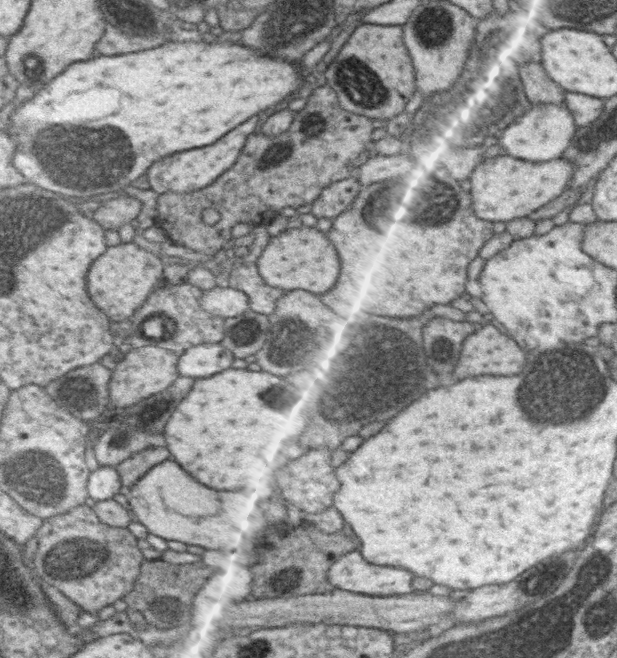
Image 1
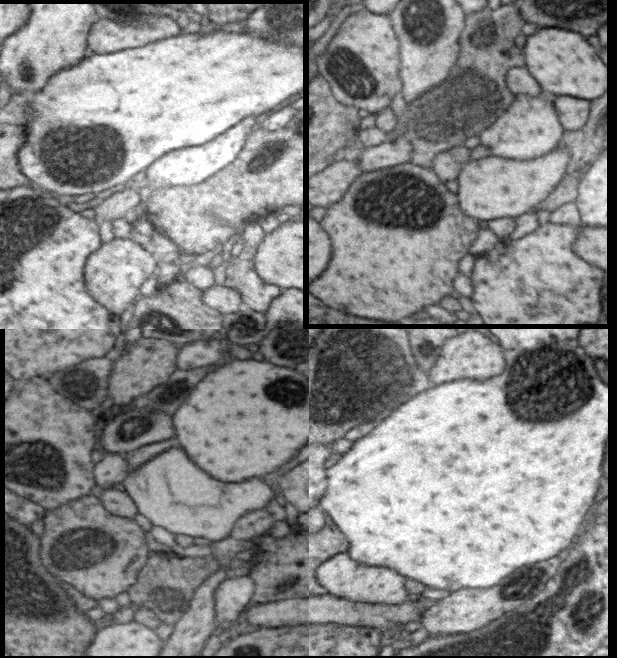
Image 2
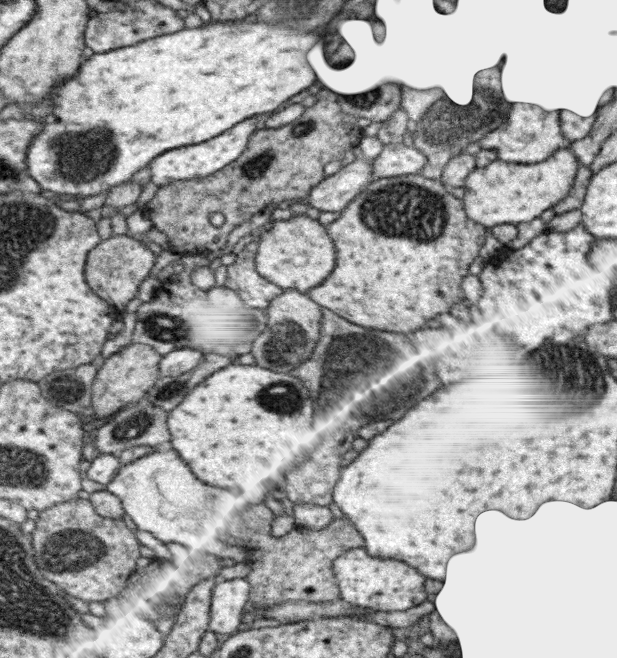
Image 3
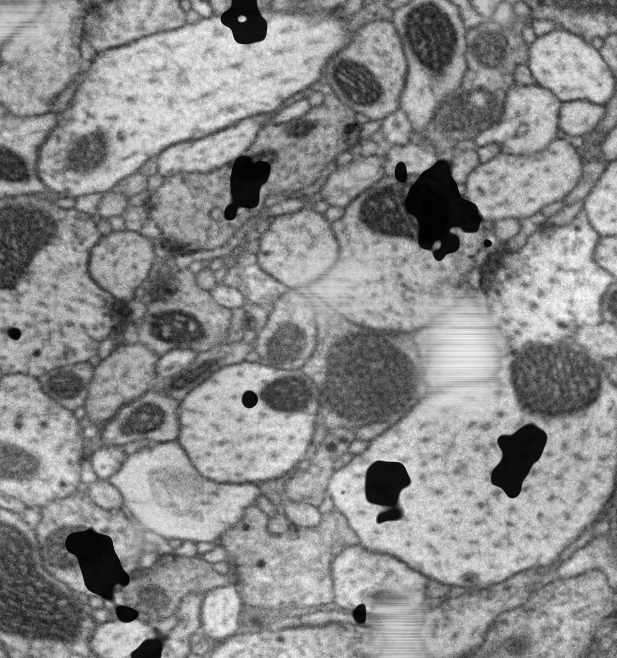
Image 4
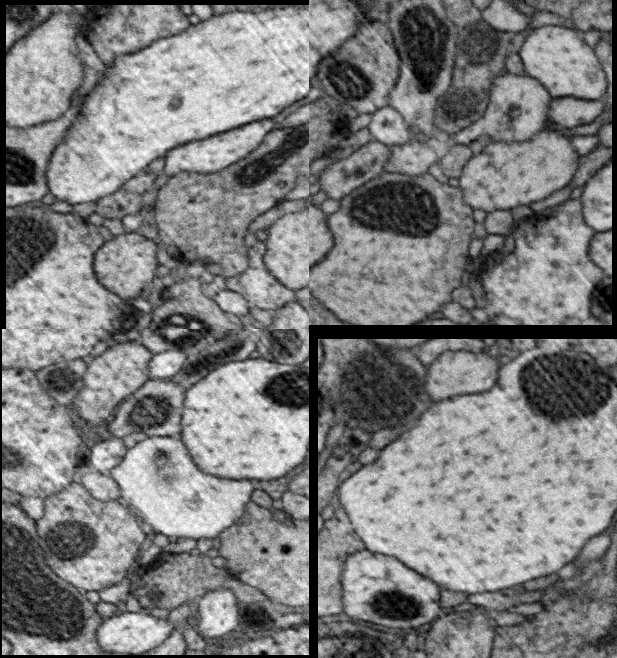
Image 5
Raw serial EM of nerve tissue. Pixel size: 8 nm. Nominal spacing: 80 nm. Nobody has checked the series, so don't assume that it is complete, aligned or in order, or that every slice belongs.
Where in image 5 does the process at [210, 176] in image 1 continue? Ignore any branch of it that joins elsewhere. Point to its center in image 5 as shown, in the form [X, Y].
[216, 154]

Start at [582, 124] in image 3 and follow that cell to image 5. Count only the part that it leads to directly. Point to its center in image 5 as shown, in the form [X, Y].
[569, 112]

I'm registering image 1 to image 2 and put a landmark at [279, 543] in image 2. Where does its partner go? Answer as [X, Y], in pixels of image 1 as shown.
[278, 539]

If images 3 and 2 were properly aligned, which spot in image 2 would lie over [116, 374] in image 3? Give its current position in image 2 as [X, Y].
[124, 369]

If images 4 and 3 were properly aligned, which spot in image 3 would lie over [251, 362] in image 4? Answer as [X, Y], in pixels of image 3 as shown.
[247, 365]

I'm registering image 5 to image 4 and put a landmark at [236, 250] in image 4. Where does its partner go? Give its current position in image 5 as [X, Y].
[241, 255]

